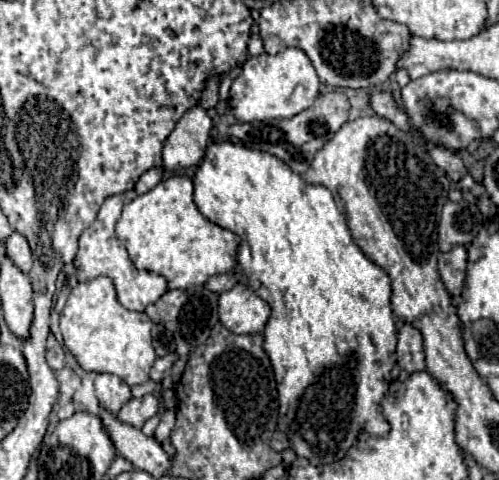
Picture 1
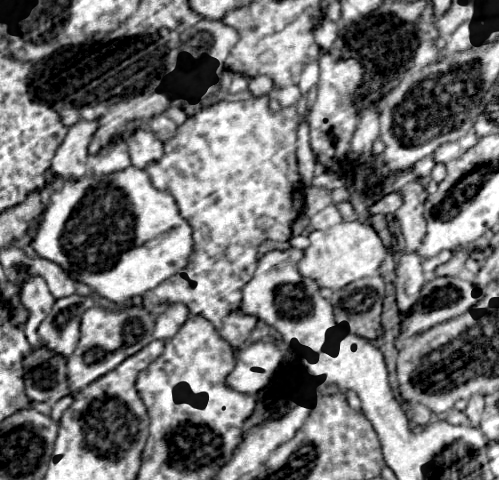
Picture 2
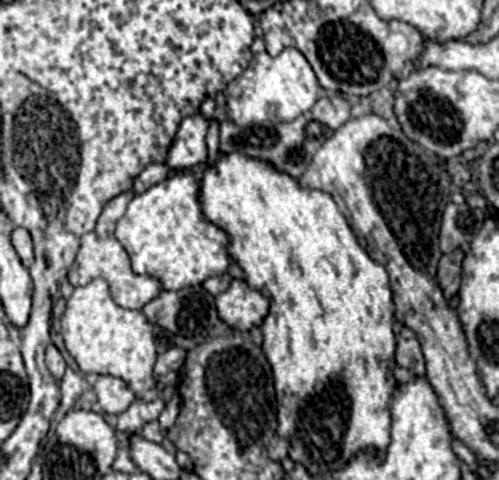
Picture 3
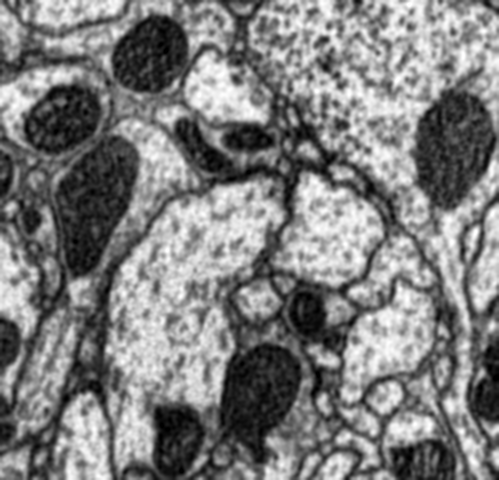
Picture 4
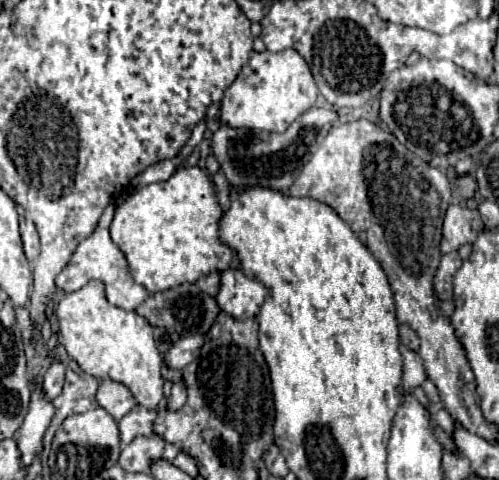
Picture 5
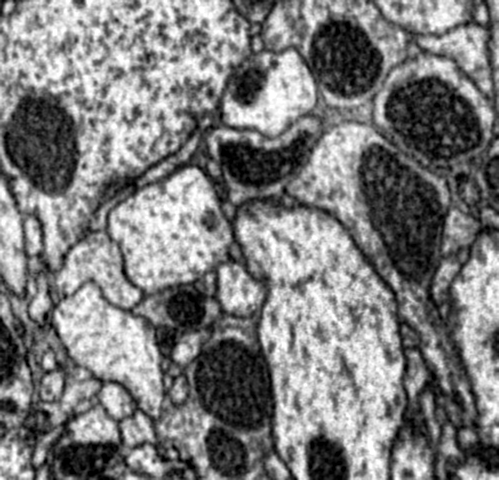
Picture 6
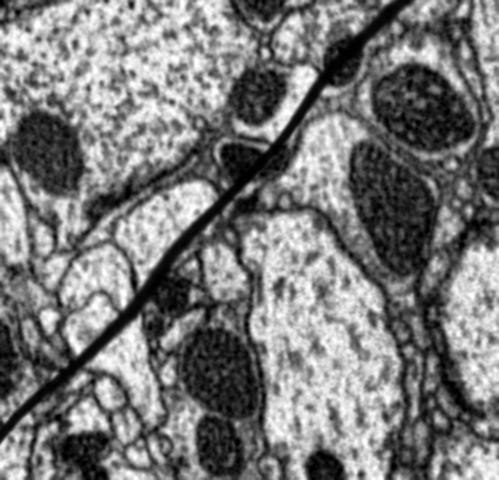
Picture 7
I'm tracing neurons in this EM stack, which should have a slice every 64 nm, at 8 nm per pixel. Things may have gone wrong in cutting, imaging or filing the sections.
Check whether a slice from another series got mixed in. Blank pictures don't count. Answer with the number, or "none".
2

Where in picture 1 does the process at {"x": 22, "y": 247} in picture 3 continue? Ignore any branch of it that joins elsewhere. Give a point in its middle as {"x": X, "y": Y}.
{"x": 17, "y": 249}

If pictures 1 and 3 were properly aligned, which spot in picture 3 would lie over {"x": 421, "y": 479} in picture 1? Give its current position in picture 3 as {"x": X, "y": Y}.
{"x": 421, "y": 479}

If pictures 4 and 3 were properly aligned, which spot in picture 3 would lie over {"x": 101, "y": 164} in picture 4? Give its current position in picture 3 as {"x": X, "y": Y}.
{"x": 397, "y": 164}

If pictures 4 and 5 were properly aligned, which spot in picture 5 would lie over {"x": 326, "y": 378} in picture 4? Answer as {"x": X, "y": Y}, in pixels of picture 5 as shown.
{"x": 172, "y": 378}

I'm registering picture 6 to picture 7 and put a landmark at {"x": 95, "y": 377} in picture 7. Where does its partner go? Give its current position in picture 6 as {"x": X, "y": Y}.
{"x": 105, "y": 387}

